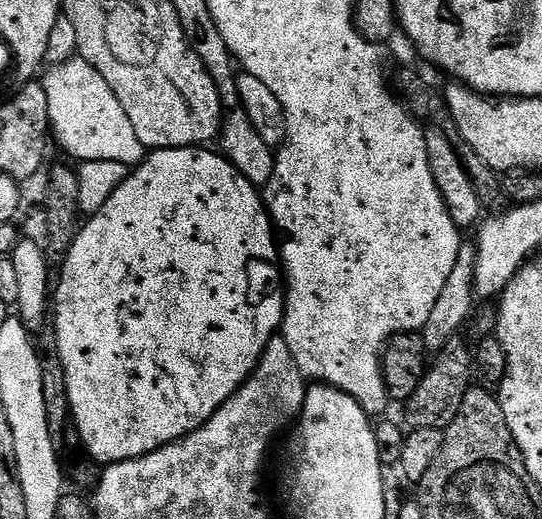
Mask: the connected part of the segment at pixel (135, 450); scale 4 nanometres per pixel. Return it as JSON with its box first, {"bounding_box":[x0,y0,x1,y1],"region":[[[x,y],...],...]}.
{"bounding_box":[55,146,285,464],"region":[[[188,146],[187,148],[175,148],[174,150],[155,150],[152,151],[130,173],[129,178],[123,184],[119,184],[119,188],[115,188],[115,196],[111,196],[111,200],[107,200],[107,204],[103,204],[103,208],[99,208],[97,214],[92,215],[88,219],[89,222],[80,227],[77,231],[76,240],[69,246],[69,253],[64,255],[61,266],[61,279],[55,282],[55,314],[57,310],[57,330],[55,329],[55,337],[57,340],[57,354],[61,358],[61,363],[65,369],[67,376],[67,392],[69,393],[69,409],[71,411],[71,422],[77,426],[77,434],[81,437],[84,453],[90,458],[101,464],[112,464],[115,462],[126,462],[132,458],[141,458],[145,454],[150,454],[156,450],[162,450],[164,446],[169,446],[173,442],[179,442],[187,437],[191,432],[195,432],[207,420],[211,420],[213,413],[221,407],[229,397],[237,391],[243,383],[245,383],[253,369],[259,364],[259,360],[263,356],[269,341],[278,337],[279,331],[282,329],[285,321],[285,295],[283,293],[283,270],[279,265],[279,242],[275,237],[275,227],[269,217],[269,211],[263,201],[262,195],[259,193],[258,187],[252,186],[238,170],[236,170],[228,158],[220,153],[212,154],[209,148],[198,148]]]}

